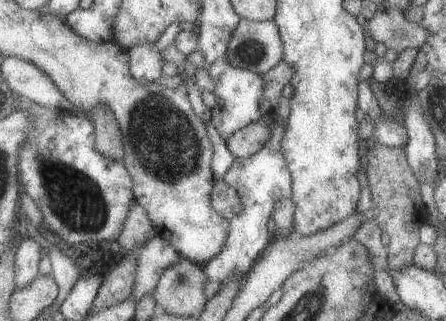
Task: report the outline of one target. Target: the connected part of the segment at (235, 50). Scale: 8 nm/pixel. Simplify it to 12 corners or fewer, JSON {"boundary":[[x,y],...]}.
{"boundary":[[242,19],[231,65],[263,75],[282,62],[275,20]]}

